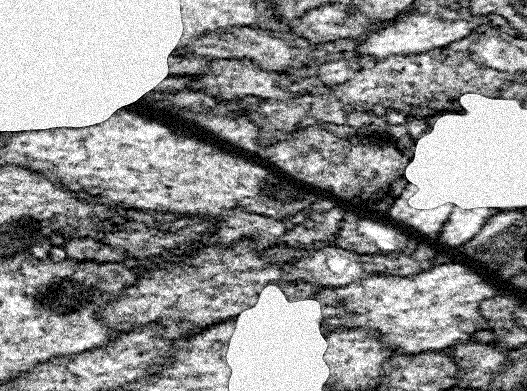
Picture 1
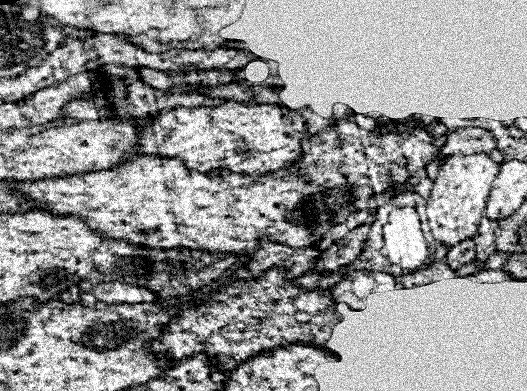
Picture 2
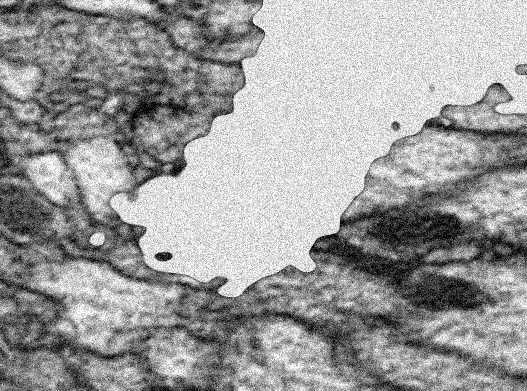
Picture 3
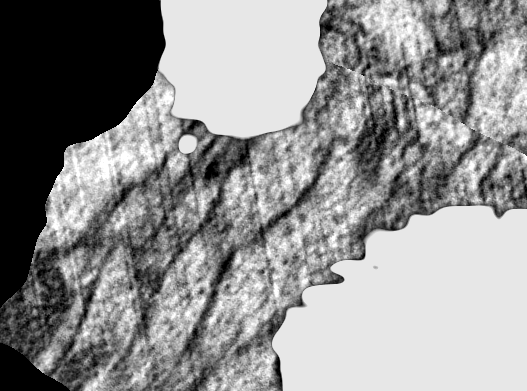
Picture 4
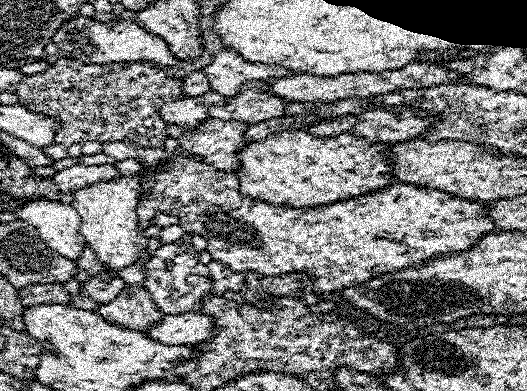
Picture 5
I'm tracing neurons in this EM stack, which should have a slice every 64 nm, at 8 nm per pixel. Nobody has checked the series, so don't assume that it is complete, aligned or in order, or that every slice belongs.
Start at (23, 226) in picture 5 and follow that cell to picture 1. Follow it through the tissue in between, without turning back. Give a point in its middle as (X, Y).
(498, 249)

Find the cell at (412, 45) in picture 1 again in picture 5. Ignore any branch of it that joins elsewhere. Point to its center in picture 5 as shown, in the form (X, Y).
(88, 42)

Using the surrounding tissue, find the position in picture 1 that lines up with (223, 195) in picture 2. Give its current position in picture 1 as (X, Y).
(205, 159)

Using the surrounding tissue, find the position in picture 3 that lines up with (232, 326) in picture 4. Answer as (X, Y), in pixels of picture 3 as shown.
(444, 159)

